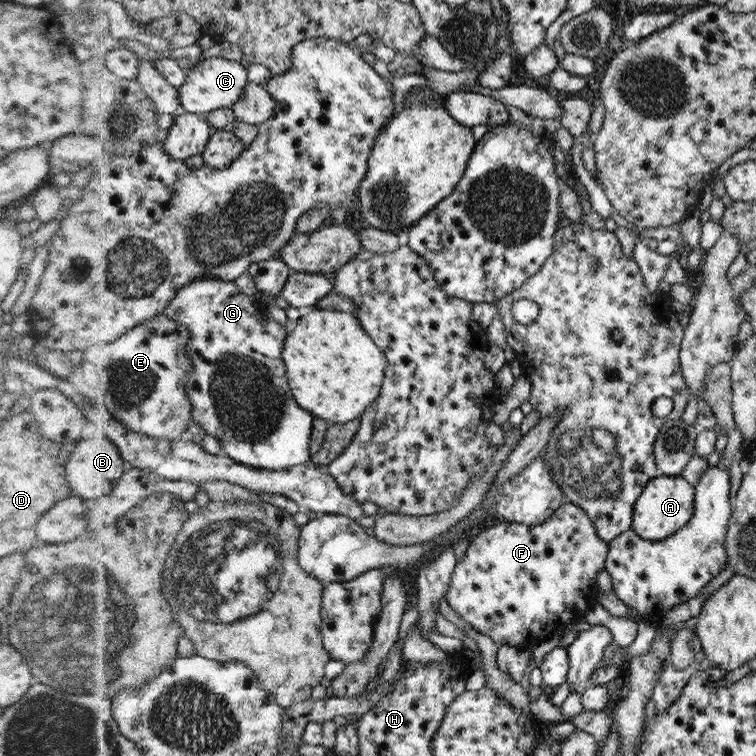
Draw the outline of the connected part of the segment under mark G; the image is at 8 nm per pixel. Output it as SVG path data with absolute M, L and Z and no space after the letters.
M200 277L198 281L192 282L191 285L183 286L169 308L160 315L166 318L174 318L176 322L183 322L191 330L191 343L187 350L189 351L190 359L194 361L194 370L196 372L189 374L187 389L192 404L195 406L195 422L198 422L207 431L208 435L222 441L225 454L230 455L246 466L259 468L260 470L288 470L311 462L314 455L311 451L311 446L317 418L307 407L300 406L291 387L289 370L284 356L287 338L290 336L287 326L282 326L278 320L274 320L269 316L262 307L254 304L252 295L248 296L248 294L240 292L240 288L236 286L235 281L225 281L216 277Z

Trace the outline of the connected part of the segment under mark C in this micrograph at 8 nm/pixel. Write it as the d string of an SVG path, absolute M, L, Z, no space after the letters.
M222 57L200 61L199 65L192 67L188 81L180 90L183 108L187 113L197 113L202 116L207 116L220 109L233 108L236 102L244 97L249 83L248 67L244 66L241 61Z

